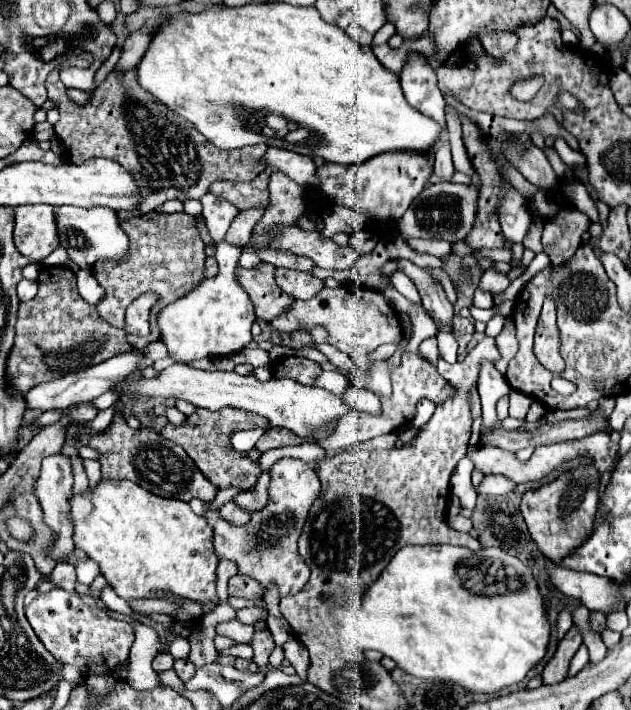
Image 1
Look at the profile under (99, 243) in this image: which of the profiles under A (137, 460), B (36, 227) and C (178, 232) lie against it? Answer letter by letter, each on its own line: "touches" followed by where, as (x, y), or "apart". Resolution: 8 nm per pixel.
A: apart
B: touches (56, 226)
C: touches (118, 260)

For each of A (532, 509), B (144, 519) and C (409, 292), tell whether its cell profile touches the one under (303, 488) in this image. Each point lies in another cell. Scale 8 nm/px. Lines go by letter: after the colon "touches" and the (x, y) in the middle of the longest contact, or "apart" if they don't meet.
A: apart
B: touches (213, 537)
C: apart

